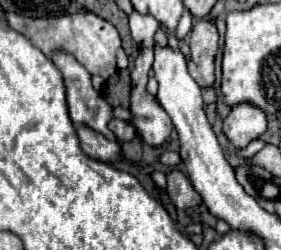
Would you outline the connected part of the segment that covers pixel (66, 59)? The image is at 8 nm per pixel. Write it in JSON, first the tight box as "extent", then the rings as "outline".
{"extent":[52,53,117,141],"outline":[[[54,53],[52,63],[62,71],[66,93],[68,93],[68,107],[74,125],[86,125],[98,133],[102,133],[109,140],[117,141],[108,129],[112,119],[112,107],[102,99],[98,91],[92,89],[90,73],[68,53]]]}

